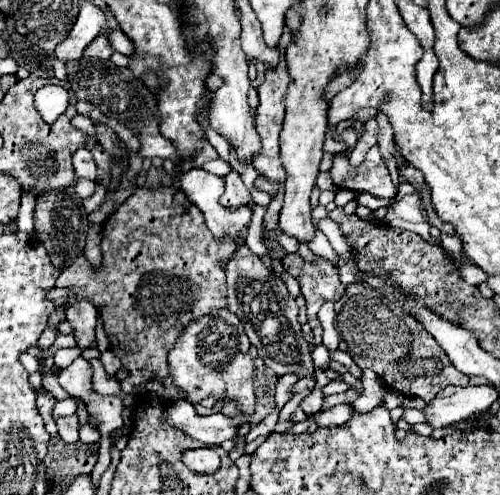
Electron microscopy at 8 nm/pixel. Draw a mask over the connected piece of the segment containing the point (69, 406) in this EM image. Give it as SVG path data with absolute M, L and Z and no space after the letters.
M64 399L64 401L56 401L54 409L52 409L52 417L66 417L66 415L74 415L76 413L76 399Z

